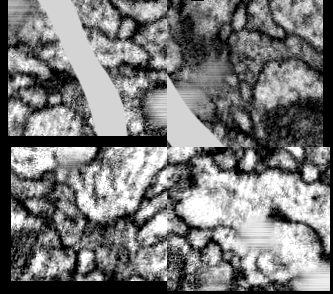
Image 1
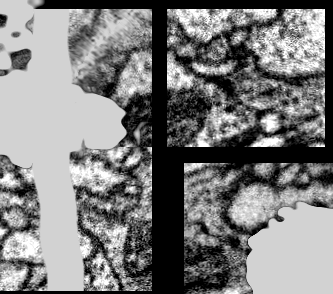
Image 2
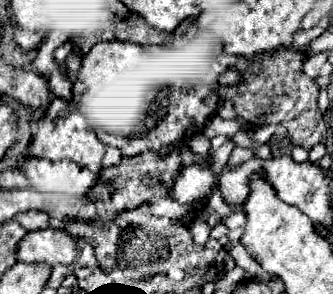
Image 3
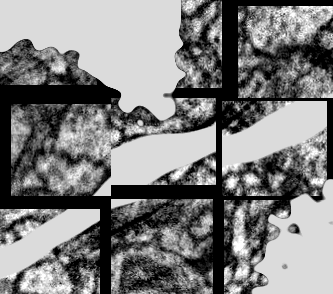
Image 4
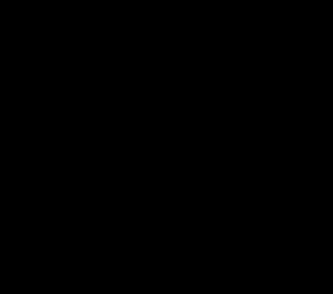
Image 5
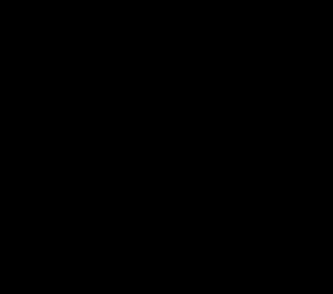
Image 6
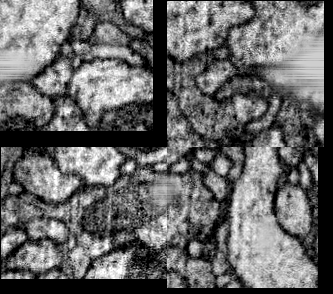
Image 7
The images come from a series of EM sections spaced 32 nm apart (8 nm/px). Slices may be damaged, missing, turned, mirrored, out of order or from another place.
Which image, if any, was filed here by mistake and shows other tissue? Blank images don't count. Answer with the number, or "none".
none

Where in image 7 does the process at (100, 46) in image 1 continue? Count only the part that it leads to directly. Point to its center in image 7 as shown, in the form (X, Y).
(39, 175)

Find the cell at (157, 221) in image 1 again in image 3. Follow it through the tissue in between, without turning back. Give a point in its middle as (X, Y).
(316, 67)

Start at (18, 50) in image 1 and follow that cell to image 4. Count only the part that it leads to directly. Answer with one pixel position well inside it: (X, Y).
(32, 182)

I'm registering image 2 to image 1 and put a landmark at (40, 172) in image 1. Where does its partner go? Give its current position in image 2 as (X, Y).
(212, 35)

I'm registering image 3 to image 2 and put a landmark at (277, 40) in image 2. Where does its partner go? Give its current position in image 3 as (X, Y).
(243, 21)

